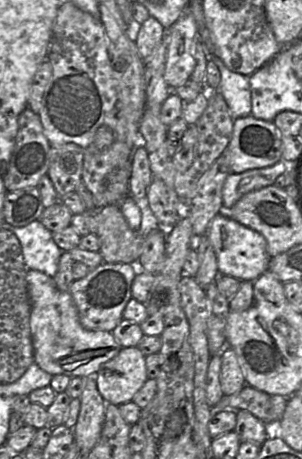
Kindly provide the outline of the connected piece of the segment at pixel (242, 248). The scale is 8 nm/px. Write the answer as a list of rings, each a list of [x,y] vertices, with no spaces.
[[[218,213],[212,219],[206,234],[215,249],[220,275],[229,275],[241,281],[254,282],[268,271],[271,257],[267,252],[267,241],[257,231],[223,213]]]

